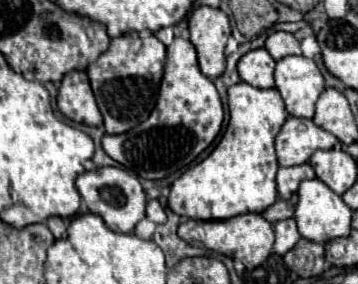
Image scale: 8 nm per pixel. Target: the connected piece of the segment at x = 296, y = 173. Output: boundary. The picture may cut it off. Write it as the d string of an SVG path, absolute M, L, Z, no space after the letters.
M301 164L301 166L291 166L291 168L279 168L277 172L277 192L283 200L291 198L291 194L297 192L299 182L307 180L307 178L315 178L315 172L311 168L311 164Z

